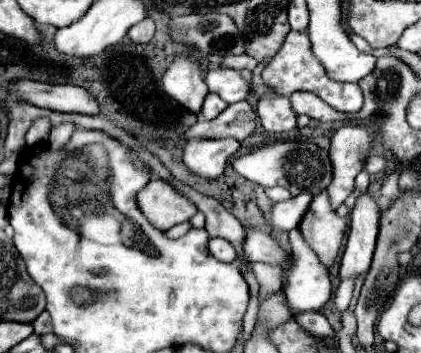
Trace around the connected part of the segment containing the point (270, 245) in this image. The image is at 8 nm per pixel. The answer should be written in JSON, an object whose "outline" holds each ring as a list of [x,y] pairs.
{"outline":[[[247,229],[243,239],[243,253],[249,261],[263,261],[271,265],[283,265],[287,263],[287,253],[277,245],[277,241],[263,231]]]}

